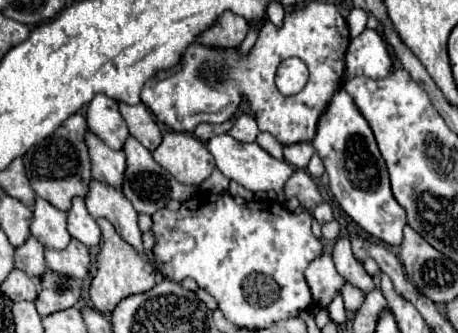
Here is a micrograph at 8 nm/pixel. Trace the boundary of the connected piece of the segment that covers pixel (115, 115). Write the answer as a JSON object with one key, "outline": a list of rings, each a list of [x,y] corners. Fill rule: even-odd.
{"outline":[[[96,95],[92,99],[86,111],[86,119],[90,131],[100,137],[110,149],[122,149],[124,141],[130,137],[126,121],[118,111],[118,101],[106,95]]]}

